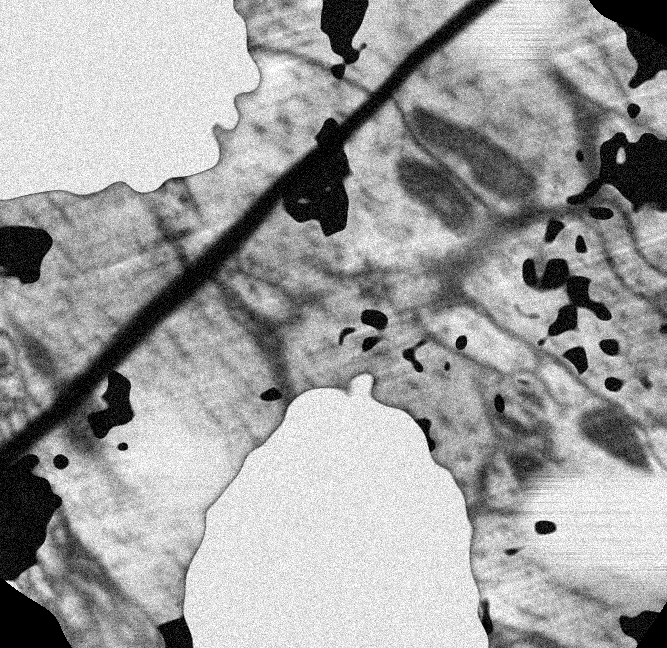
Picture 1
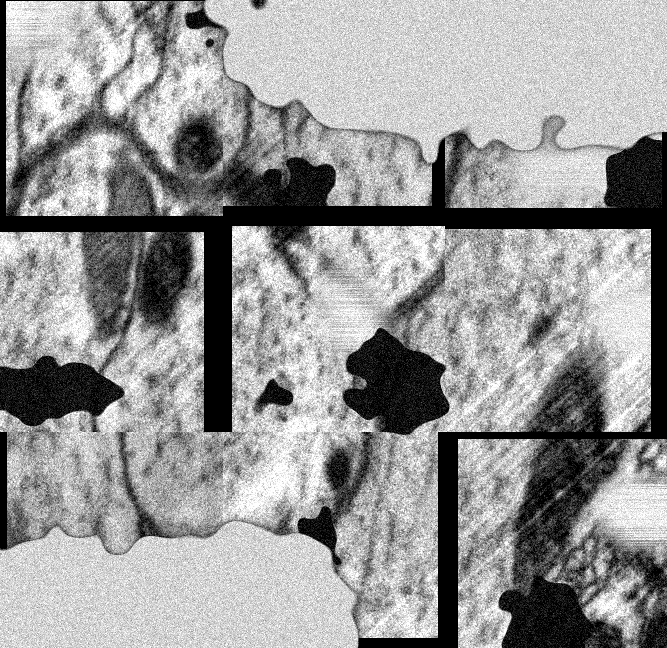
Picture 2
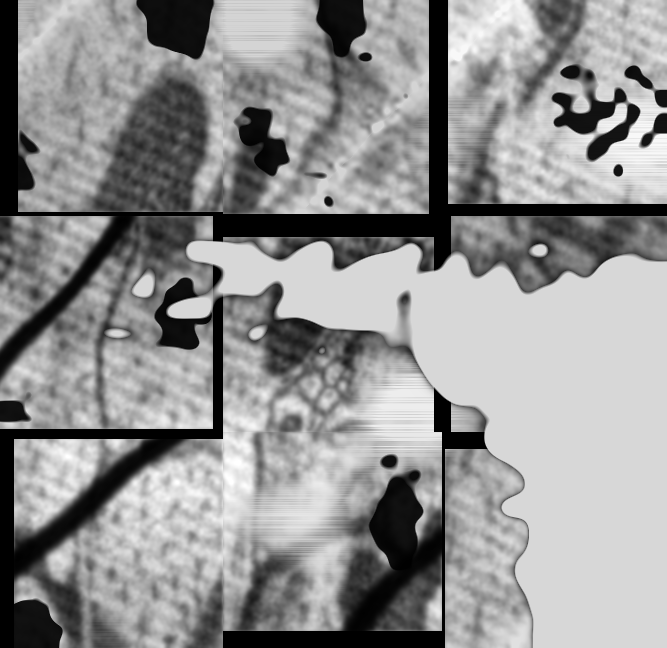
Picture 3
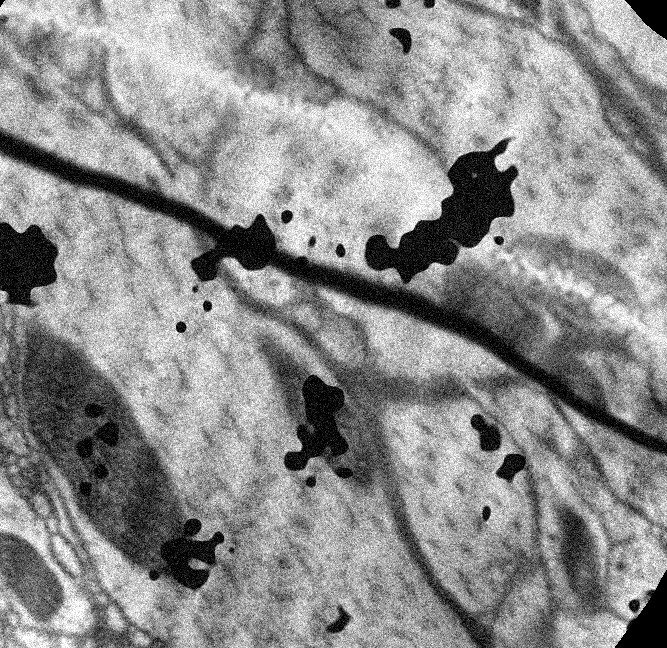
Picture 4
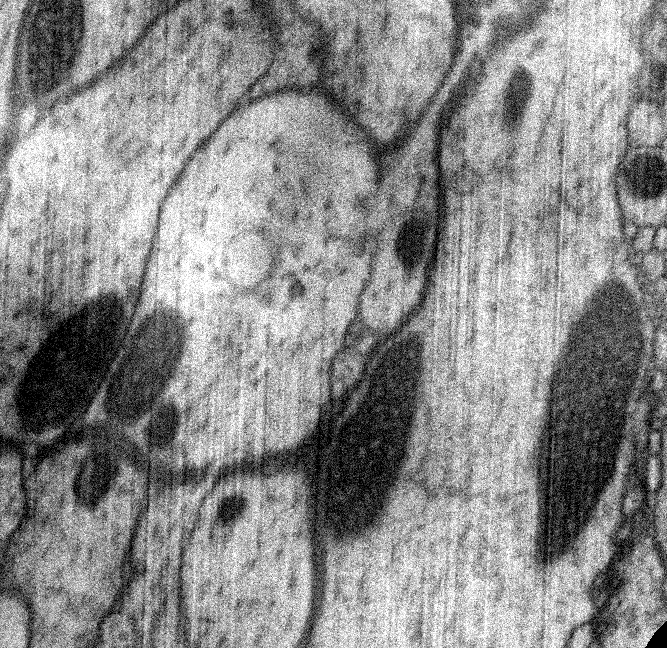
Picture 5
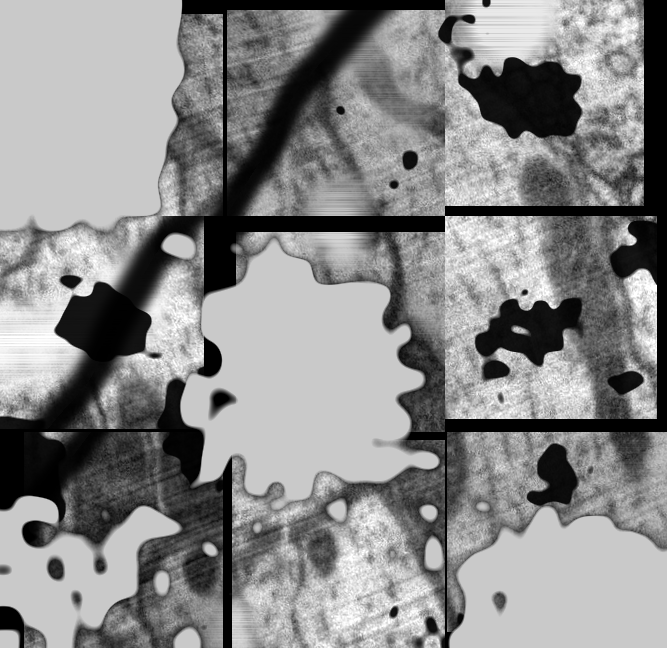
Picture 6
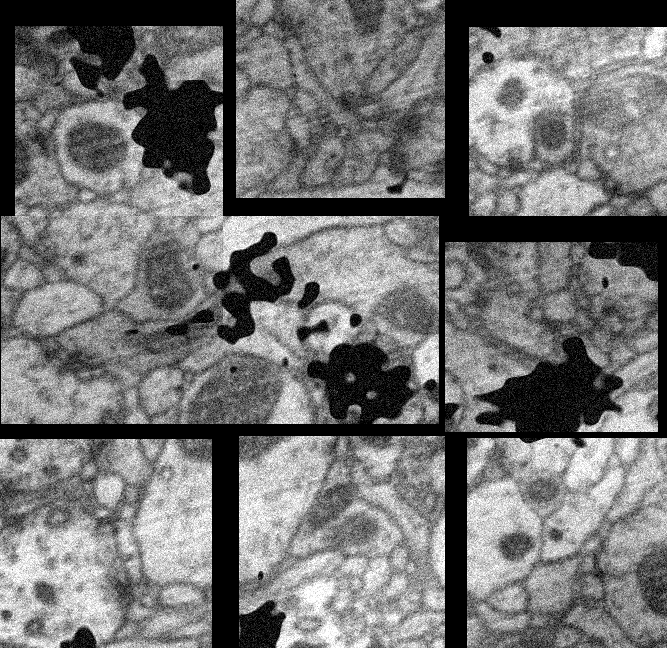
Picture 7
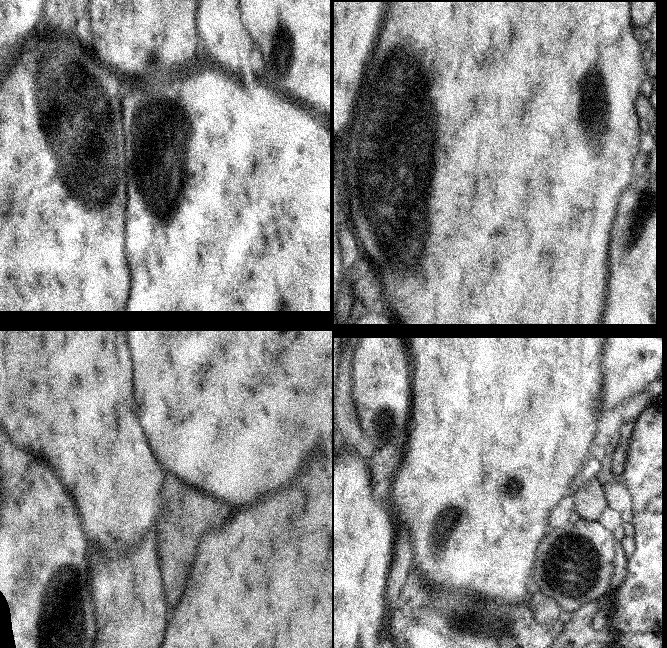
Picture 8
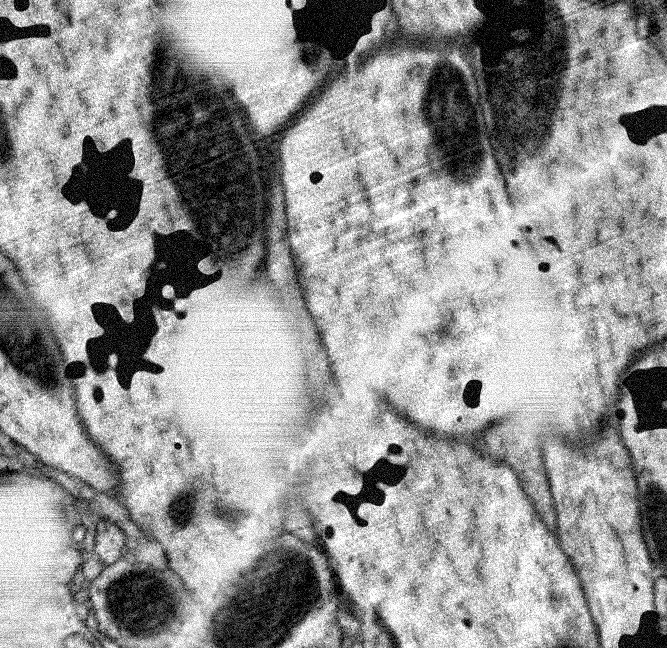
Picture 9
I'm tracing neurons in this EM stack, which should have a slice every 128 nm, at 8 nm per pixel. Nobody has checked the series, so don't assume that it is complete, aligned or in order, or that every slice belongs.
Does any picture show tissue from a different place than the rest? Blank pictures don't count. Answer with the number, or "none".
7

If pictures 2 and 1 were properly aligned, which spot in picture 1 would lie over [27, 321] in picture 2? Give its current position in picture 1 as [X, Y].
[481, 70]

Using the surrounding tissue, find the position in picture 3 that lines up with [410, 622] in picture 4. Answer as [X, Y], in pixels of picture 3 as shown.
[485, 478]

